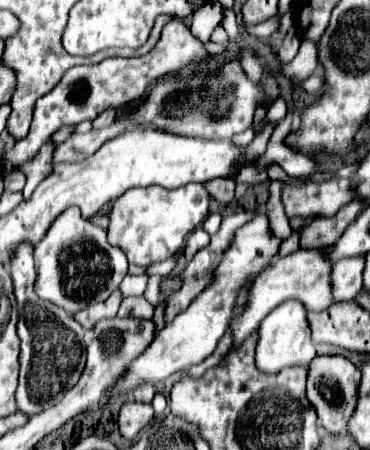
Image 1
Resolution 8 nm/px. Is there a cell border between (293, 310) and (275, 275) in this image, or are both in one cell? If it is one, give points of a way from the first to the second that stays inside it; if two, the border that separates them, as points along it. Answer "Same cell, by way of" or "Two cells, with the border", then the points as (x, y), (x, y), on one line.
Two cells, with the border (259, 331), (263, 319), (282, 302), (299, 300), (306, 307), (307, 313)

